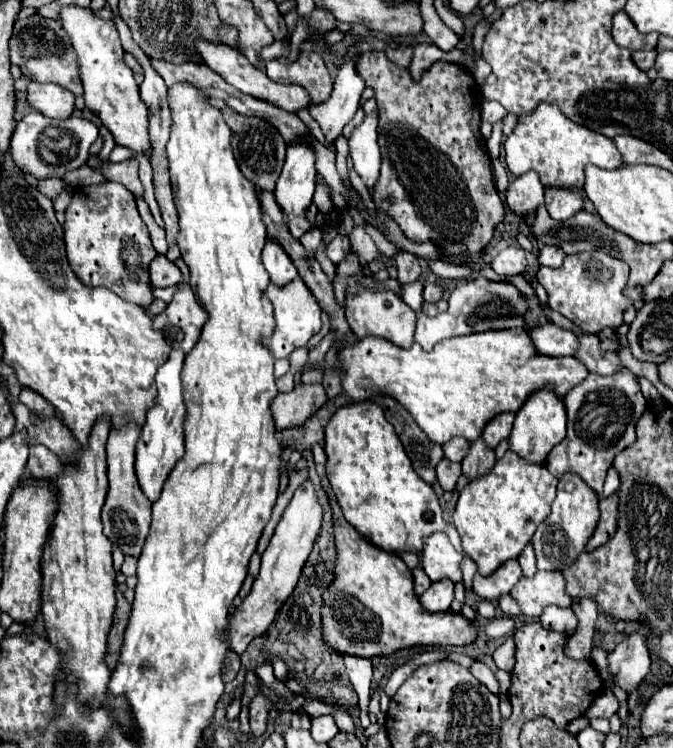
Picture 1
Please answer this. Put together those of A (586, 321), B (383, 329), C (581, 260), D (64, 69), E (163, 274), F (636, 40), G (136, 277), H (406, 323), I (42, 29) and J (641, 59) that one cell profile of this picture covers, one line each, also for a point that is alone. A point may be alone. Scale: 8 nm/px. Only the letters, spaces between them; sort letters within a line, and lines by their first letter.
A C
B H
D I
E
F
G
J

